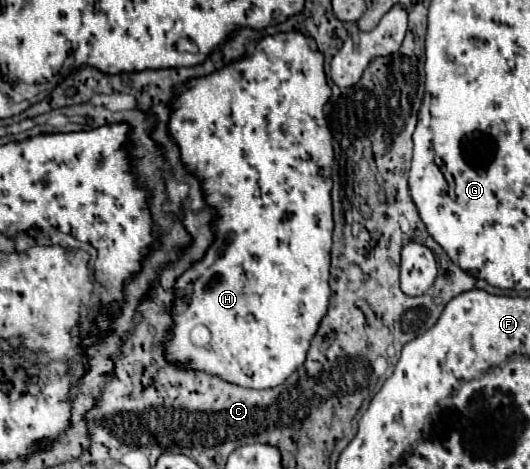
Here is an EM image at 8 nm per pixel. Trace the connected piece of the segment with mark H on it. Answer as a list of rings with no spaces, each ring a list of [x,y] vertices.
[[[287,32],[287,34],[277,34],[277,36],[267,36],[263,38],[255,52],[239,62],[233,62],[225,68],[221,68],[219,72],[211,74],[211,76],[205,76],[205,78],[195,78],[191,82],[187,82],[185,86],[185,92],[181,92],[177,96],[177,100],[173,102],[173,114],[171,114],[171,120],[169,120],[169,132],[171,136],[177,140],[179,148],[181,148],[181,160],[185,162],[187,170],[195,172],[201,180],[203,180],[203,190],[205,190],[205,200],[209,206],[217,208],[219,210],[219,220],[213,222],[213,232],[217,234],[217,244],[213,244],[207,252],[207,256],[197,262],[191,270],[187,270],[175,284],[175,306],[173,306],[173,342],[165,342],[165,358],[173,358],[173,362],[185,362],[187,366],[197,366],[197,370],[205,370],[209,374],[221,374],[221,378],[225,378],[227,382],[233,382],[233,384],[239,384],[243,388],[275,388],[279,384],[283,384],[303,362],[305,362],[305,356],[307,356],[307,350],[309,350],[309,344],[311,344],[311,338],[313,334],[317,332],[317,326],[321,322],[321,318],[325,316],[327,312],[327,304],[329,304],[329,252],[331,252],[331,232],[333,232],[333,216],[331,216],[331,166],[333,166],[333,140],[331,140],[331,134],[329,134],[329,128],[327,128],[327,122],[325,122],[325,116],[323,116],[323,106],[325,102],[329,100],[329,86],[327,86],[327,78],[325,78],[325,70],[323,70],[323,58],[321,54],[317,54],[317,50],[313,50],[309,38],[305,38],[303,34],[297,34],[297,32]]]

